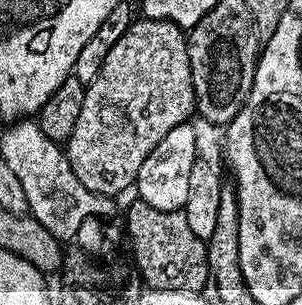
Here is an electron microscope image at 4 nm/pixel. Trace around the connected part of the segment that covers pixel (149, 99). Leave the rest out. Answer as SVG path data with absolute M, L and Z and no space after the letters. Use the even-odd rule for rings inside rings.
M137 19L126 30L126 34L122 34L122 38L118 38L118 42L114 42L114 46L110 46L110 54L106 54L106 62L102 62L102 70L98 70L96 77L85 87L78 122L74 122L74 130L66 141L66 151L72 172L78 178L78 182L82 182L82 186L86 186L86 190L99 196L119 197L119 192L124 192L127 188L129 191L135 185L138 170L142 166L142 162L146 162L150 150L154 150L154 146L158 146L158 142L162 142L162 138L166 138L166 134L170 134L170 130L174 130L174 126L185 123L189 119L188 115L193 115L195 106L196 95L190 74L190 54L188 53L188 38L185 29L171 24L168 20Z

